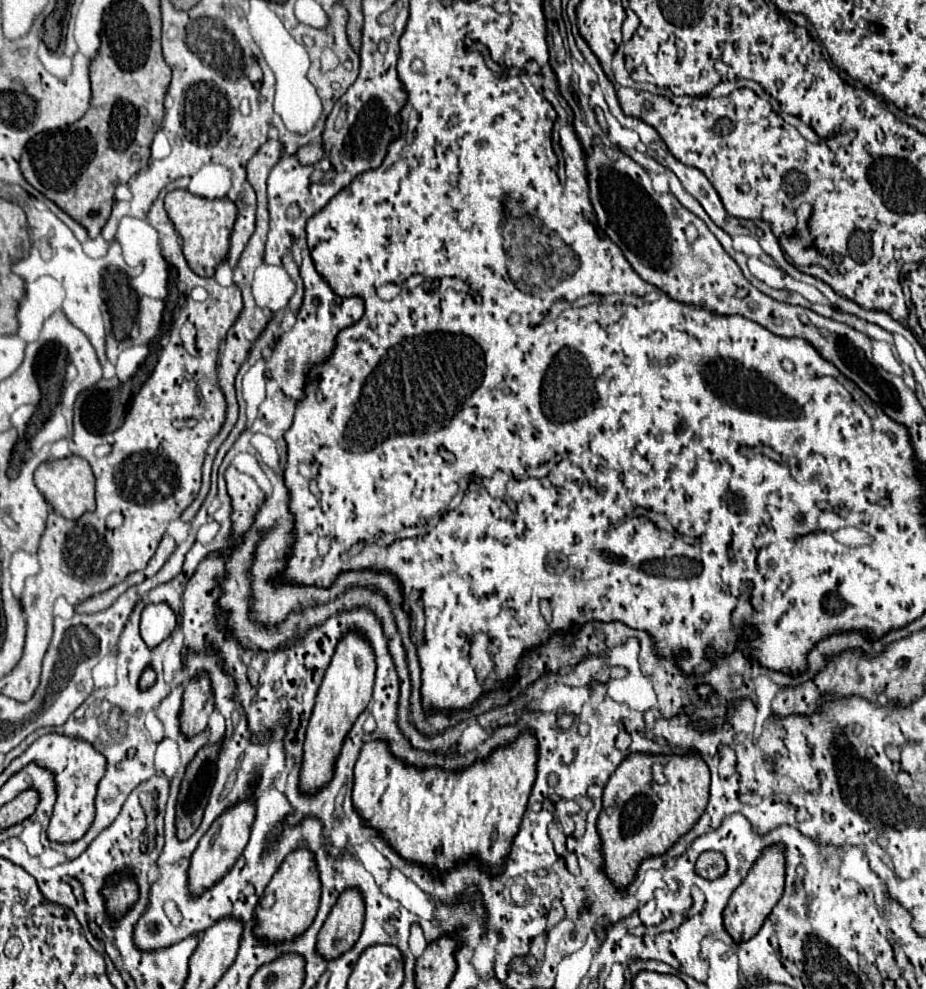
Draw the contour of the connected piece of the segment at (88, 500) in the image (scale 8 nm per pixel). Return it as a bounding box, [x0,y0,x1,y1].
[35,456,95,520]

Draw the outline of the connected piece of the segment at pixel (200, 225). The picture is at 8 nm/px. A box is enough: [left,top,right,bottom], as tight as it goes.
[165,190,237,276]

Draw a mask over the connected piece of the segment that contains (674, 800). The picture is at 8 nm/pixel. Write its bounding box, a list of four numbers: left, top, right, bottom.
[597,752,709,888]

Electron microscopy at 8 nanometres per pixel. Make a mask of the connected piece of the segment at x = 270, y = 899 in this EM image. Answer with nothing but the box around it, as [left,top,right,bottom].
[255,848,321,944]

